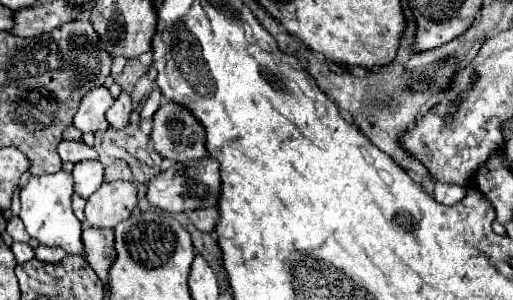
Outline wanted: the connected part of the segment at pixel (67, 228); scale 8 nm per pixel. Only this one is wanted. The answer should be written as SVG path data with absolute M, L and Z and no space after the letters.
M64 170L48 176L32 176L30 182L20 192L20 202L22 202L20 218L26 226L26 232L38 242L46 246L60 246L68 254L82 254L82 238L80 238L82 224L72 212L72 206L70 206L72 194L74 194L72 174Z

